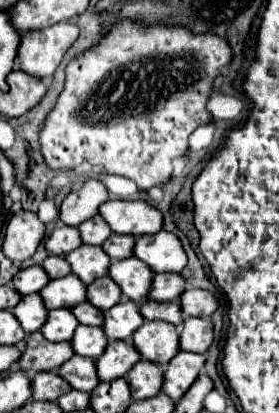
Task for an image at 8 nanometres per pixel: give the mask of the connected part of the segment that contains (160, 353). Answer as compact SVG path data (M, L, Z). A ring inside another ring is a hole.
M158 321L144 323L132 335L132 343L146 361L152 361L160 367L166 367L168 361L180 351L176 329L170 327L168 323Z

